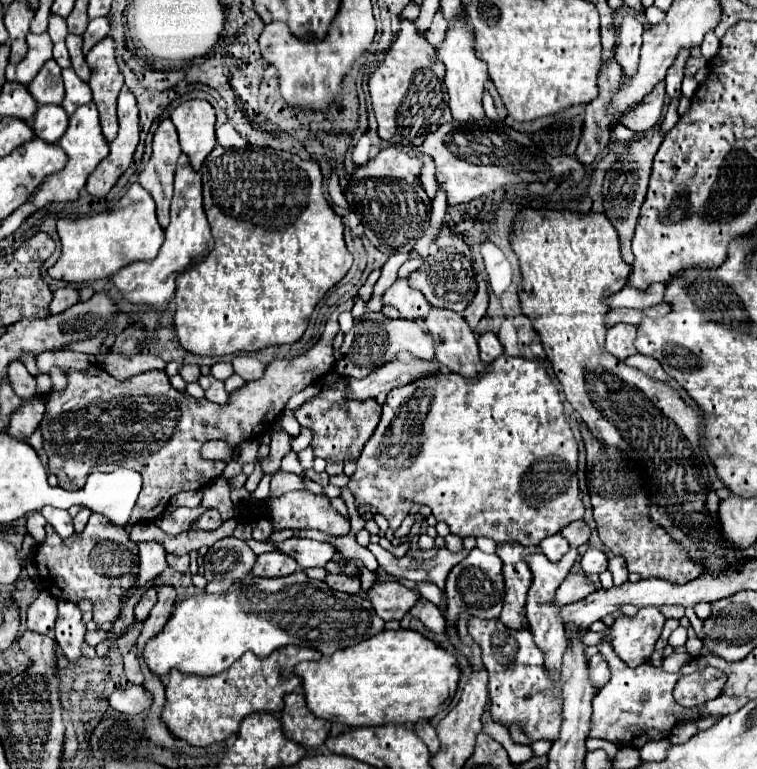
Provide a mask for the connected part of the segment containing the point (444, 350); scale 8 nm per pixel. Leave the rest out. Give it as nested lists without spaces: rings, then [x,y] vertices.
[[[430,309],[424,327],[436,337],[436,359],[462,377],[476,377],[484,371],[478,355],[478,343],[468,323],[454,311]]]

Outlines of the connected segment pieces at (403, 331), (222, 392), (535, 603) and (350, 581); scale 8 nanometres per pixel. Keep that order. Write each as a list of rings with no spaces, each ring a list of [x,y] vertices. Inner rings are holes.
[[[366,311],[362,317],[354,319],[354,327],[344,335],[344,343],[340,347],[340,359],[336,361],[336,371],[344,377],[364,379],[376,367],[394,359],[400,351],[410,351],[420,359],[434,359],[434,339],[432,335],[426,335],[412,321],[390,319],[382,313]]]
[[[202,375],[200,381],[198,381],[198,385],[204,389],[208,401],[220,403],[220,405],[224,405],[224,403],[228,401],[228,393],[226,393],[226,389],[224,389],[224,383],[218,381],[218,379],[214,379],[212,375],[208,375],[208,377]]]
[[[570,549],[560,561],[554,561],[554,563],[542,553],[534,554],[534,557],[528,557],[528,565],[530,565],[532,575],[534,575],[534,583],[530,587],[528,603],[526,603],[530,631],[534,635],[534,643],[544,653],[544,667],[552,673],[552,677],[556,677],[556,681],[560,681],[560,667],[562,667],[562,655],[564,655],[564,649],[566,649],[566,635],[564,635],[564,625],[560,625],[560,607],[556,607],[554,595],[556,595],[556,589],[560,587],[560,583],[570,573],[570,567],[574,565],[576,557],[578,557],[576,549]]]
[[[326,575],[326,585],[330,589],[336,589],[336,591],[344,591],[344,593],[360,593],[360,577],[346,577],[346,575]]]

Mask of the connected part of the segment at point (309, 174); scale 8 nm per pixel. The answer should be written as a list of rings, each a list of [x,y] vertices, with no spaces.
[[[216,145],[198,173],[202,175],[204,211],[214,235],[214,249],[204,261],[178,277],[174,329],[180,345],[194,355],[222,357],[298,341],[316,303],[352,265],[352,255],[342,235],[342,219],[324,199],[318,163],[270,147],[236,151]]]

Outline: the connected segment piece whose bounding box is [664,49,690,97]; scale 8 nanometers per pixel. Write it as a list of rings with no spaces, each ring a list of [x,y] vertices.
[[[688,49],[680,51],[678,57],[676,57],[676,61],[674,61],[674,65],[666,73],[666,79],[664,79],[666,81],[666,93],[670,97],[678,97],[680,95],[680,83],[684,79],[684,63],[686,63],[688,57],[690,57]]]

